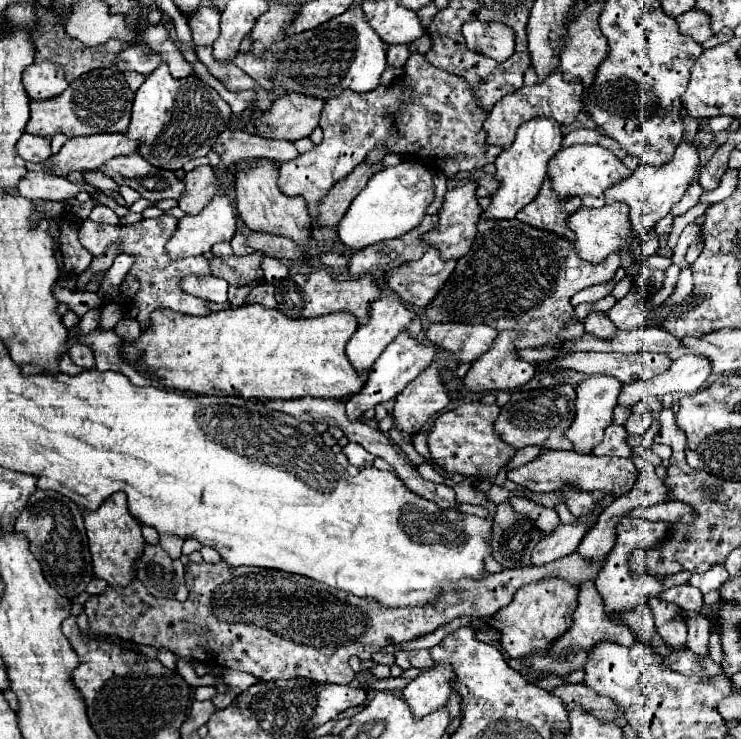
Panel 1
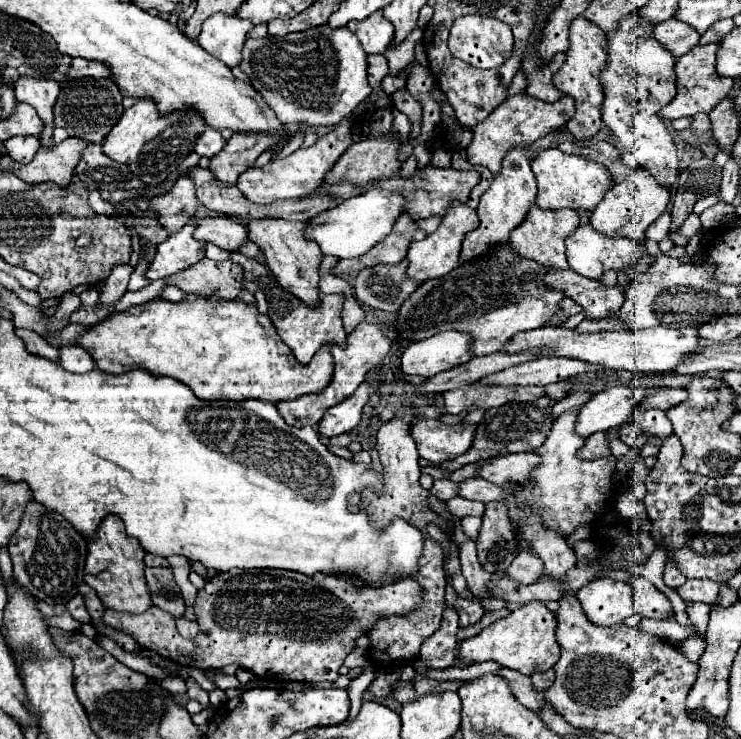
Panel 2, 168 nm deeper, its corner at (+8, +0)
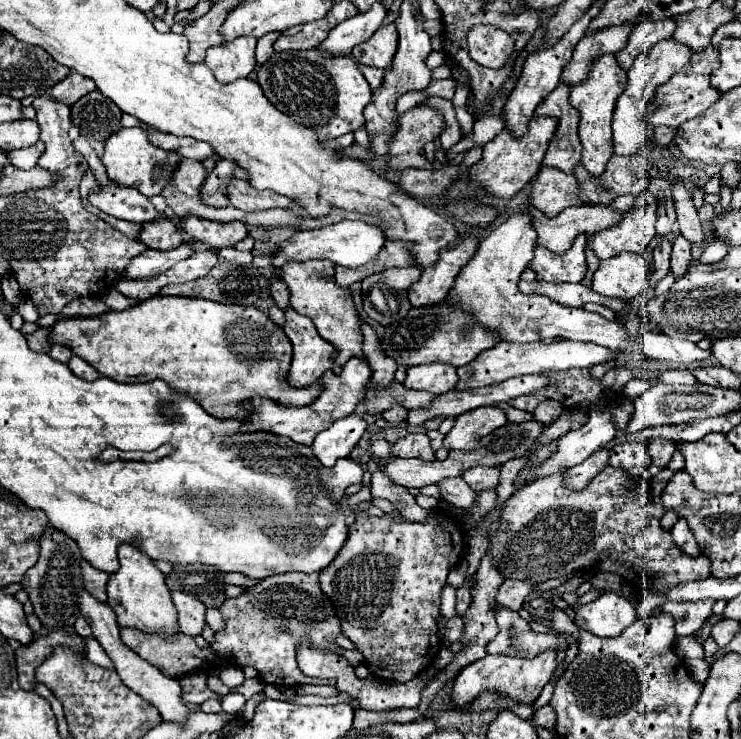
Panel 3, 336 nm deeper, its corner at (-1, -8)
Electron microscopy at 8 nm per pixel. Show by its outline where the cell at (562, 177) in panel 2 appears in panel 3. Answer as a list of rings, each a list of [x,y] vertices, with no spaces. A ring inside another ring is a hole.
[[[541,167],[529,199],[533,207],[543,211],[547,217],[555,217],[567,207],[585,205],[579,195],[581,191],[575,173],[565,173],[555,167]]]

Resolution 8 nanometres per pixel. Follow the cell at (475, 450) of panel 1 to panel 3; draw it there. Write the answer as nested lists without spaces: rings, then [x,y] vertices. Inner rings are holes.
[[[409,433],[403,439],[399,439],[393,447],[391,453],[397,457],[417,457],[423,461],[433,461],[435,451],[431,449],[431,441],[427,433]]]

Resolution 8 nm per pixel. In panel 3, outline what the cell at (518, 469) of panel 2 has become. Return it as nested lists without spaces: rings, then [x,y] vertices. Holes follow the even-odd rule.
[[[473,467],[473,469],[467,469],[461,477],[475,491],[491,491],[499,485],[501,469],[499,467]]]

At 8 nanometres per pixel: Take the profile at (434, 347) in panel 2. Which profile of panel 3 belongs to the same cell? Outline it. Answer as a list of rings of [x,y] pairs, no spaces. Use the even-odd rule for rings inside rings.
[[[429,363],[429,365],[417,365],[407,369],[405,387],[409,389],[423,389],[431,391],[435,395],[447,393],[457,385],[457,369],[449,363]]]

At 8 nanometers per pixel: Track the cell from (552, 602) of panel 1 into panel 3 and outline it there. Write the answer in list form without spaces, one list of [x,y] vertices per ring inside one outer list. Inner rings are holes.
[[[553,649],[543,651],[531,659],[517,659],[507,655],[485,655],[483,659],[477,659],[467,667],[463,667],[461,673],[457,675],[453,685],[453,707],[459,709],[471,703],[483,689],[501,691],[503,695],[509,695],[519,703],[533,703],[539,697],[541,689],[551,679],[555,667],[557,667],[557,653]]]

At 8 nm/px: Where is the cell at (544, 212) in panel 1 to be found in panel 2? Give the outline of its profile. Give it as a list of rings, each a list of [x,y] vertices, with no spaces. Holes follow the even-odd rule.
[[[532,205],[526,221],[516,227],[510,235],[510,247],[514,253],[518,253],[524,259],[532,259],[544,267],[554,267],[554,269],[568,269],[566,261],[566,247],[564,241],[568,235],[572,235],[578,227],[578,213],[552,213],[552,211],[542,211],[536,205]]]

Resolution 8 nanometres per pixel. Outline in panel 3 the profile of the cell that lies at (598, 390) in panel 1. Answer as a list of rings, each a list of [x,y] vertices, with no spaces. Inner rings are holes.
[[[608,465],[581,491],[565,487],[565,471],[529,483],[505,503],[501,525],[491,535],[491,553],[507,579],[543,583],[579,567],[611,571],[629,583],[653,575],[663,577],[667,585],[711,577],[709,559],[705,555],[693,559],[681,553],[671,533],[665,533],[659,521],[643,509],[647,489],[641,487],[641,493],[637,493],[635,481],[629,479],[626,470]]]

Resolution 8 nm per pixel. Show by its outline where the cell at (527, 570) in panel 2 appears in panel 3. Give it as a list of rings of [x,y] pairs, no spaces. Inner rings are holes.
[[[505,579],[503,585],[499,587],[499,593],[495,597],[497,607],[509,607],[513,611],[517,611],[523,601],[529,597],[529,593],[535,591],[535,585],[529,581],[519,581],[519,579]]]

